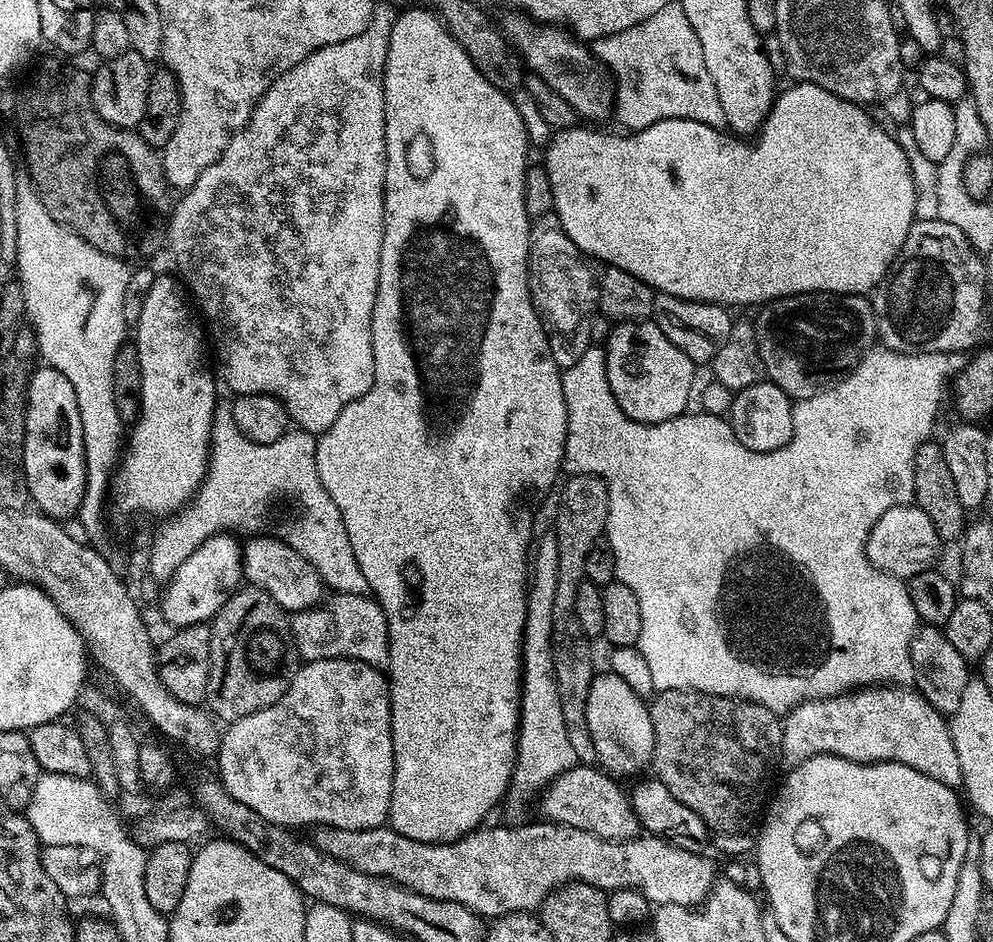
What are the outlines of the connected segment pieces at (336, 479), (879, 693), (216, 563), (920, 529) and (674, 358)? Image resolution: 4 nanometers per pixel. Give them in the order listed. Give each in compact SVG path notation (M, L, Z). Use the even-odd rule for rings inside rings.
M417 6L401 11L392 23L390 30L390 46L386 54L386 70L384 71L384 109L386 110L386 138L384 139L384 233L382 234L382 254L378 266L378 290L374 298L374 314L372 315L372 345L374 346L374 382L372 388L362 394L334 422L327 430L319 433L316 441L316 465L318 478L322 478L322 486L326 486L326 494L334 498L334 506L342 514L342 522L346 522L346 534L350 534L350 546L354 549L354 558L358 558L358 567L362 569L362 578L366 578L369 589L374 593L374 599L388 619L388 663L386 676L388 682L388 705L390 706L390 730L392 731L392 745L394 746L394 782L390 794L390 810L387 823L398 834L406 838L414 838L418 842L427 844L448 844L451 840L461 840L468 833L476 831L485 823L484 820L496 808L500 799L507 797L512 783L512 770L516 762L516 735L520 729L520 682L524 671L522 648L524 647L524 627L528 613L528 585L530 575L530 541L532 534L532 512L520 499L524 492L548 492L556 475L562 472L564 463L564 443L567 434L567 406L562 392L562 370L552 360L548 336L544 333L544 324L540 315L532 305L532 295L528 289L528 230L530 217L524 205L524 175L528 173L528 128L524 125L524 116L516 109L509 93L503 88L496 88L470 62L466 50L458 46L447 28L440 23L440 17L430 9Z
M869 686L830 696L827 700L813 700L800 704L782 720L784 737L780 751L785 761L799 762L815 756L837 756L859 764L905 764L946 786L959 789L964 782L962 766L958 766L958 750L954 750L949 721L945 713L934 710L930 702L908 686Z
M221 534L219 536L211 536L210 538L206 538L204 542L202 542L202 546L198 546L198 550L194 550L194 554L190 554L190 558L186 562L182 562L182 566L178 570L174 570L174 574L169 580L163 585L164 588L164 601L161 602L160 608L164 611L164 616L169 620L173 625L171 626L173 629L180 629L184 627L189 627L192 624L202 624L208 621L211 621L212 617L215 616L218 609L223 606L224 603L227 602L229 596L232 595L233 592L236 591L237 588L241 587L242 584L242 544L238 539L235 540L235 535L232 534Z
M896 504L879 518L868 535L865 552L873 566L907 580L914 574L922 573L933 567L938 537L933 522L926 512L915 504Z
M651 319L639 322L620 322L608 336L608 344L603 345L605 352L606 378L610 390L617 399L618 406L630 418L640 423L657 424L666 422L688 411L687 399L690 384L694 379L696 363Z

